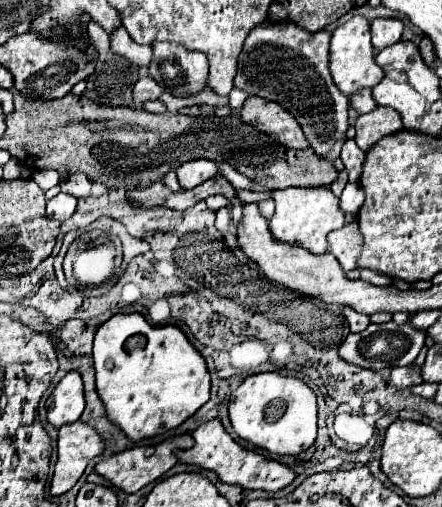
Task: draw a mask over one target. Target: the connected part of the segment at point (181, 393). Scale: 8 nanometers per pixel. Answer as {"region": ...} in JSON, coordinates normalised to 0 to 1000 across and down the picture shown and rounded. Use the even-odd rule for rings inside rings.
{"region":[[[317,617],[258,621],[213,669],[217,767],[244,826],[299,870],[367,858],[475,787],[475,736],[457,700],[398,641],[339,641]]]}

